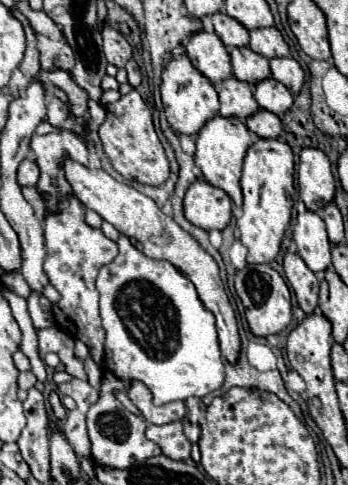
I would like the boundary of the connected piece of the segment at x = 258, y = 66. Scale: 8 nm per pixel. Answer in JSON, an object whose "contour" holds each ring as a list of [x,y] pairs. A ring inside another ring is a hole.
{"contour":[[[249,46],[245,48],[229,48],[233,76],[245,82],[259,82],[271,76],[269,60],[265,56],[257,56]]]}

